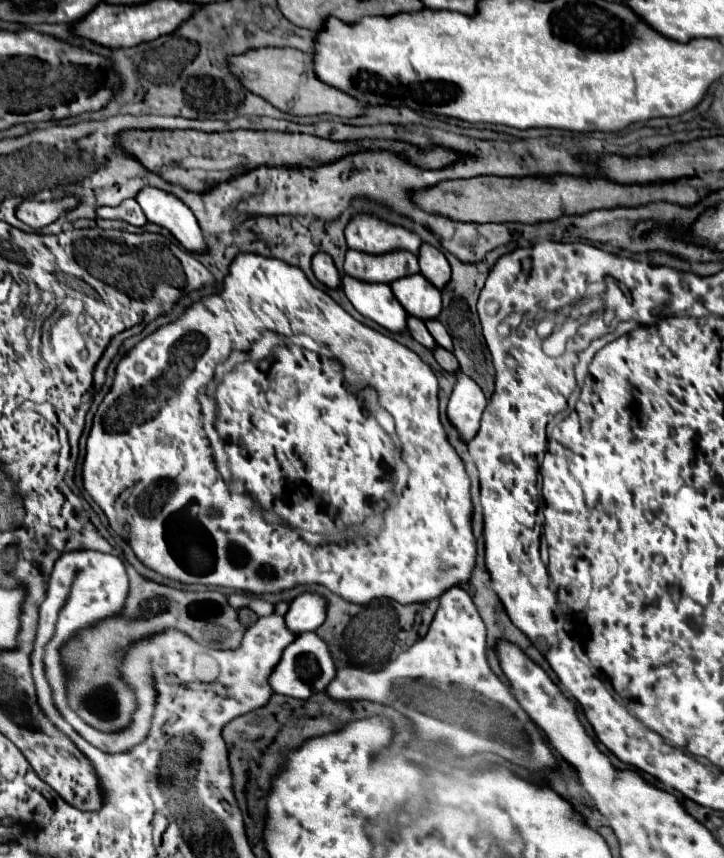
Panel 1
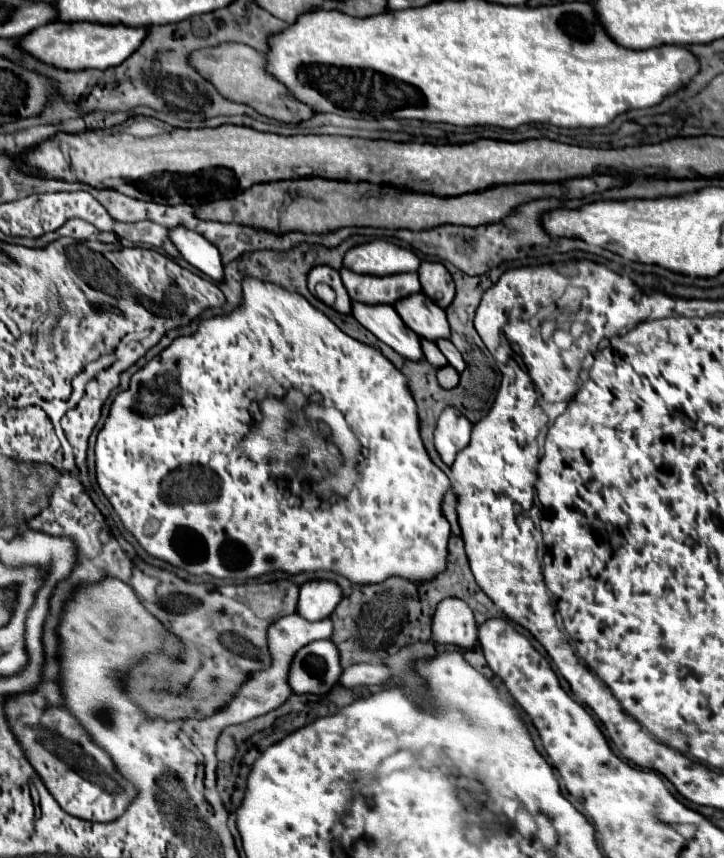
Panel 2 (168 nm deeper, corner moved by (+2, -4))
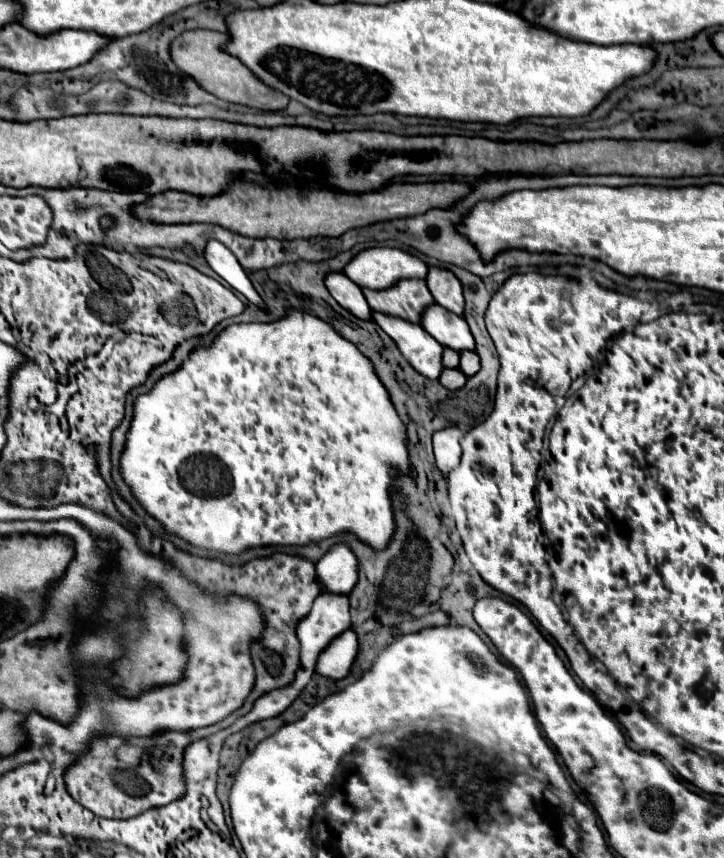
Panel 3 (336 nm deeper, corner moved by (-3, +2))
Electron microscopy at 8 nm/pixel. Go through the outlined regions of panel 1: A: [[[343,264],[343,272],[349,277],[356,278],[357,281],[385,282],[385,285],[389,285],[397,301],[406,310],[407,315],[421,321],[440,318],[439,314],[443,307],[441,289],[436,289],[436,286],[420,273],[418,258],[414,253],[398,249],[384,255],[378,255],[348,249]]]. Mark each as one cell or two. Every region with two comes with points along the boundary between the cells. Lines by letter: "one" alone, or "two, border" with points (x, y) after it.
A: two, border (419, 273), (400, 277), (388, 284)

